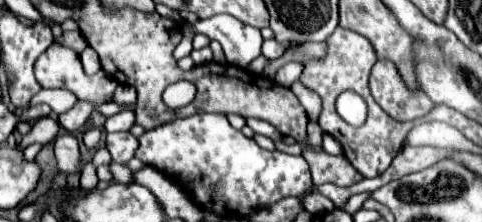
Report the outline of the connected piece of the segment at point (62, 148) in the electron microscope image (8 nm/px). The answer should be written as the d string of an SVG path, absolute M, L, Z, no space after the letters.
M71 134L55 138L55 156L57 166L63 174L77 174L79 172L79 144L77 138Z

